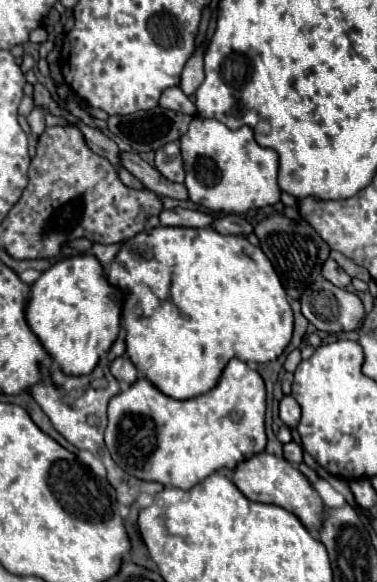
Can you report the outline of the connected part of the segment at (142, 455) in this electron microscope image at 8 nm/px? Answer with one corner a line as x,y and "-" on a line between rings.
232,359
218,385
204,395
178,401
160,393
148,379
138,377
138,381
124,391
120,391
108,405
108,427
104,433
106,447
128,475
142,481
156,481
162,485
172,485
178,489
192,489
208,475
218,469
234,469
238,463
258,455
266,447
266,431
264,431
264,415
266,415
266,389
262,377
250,369
244,361

